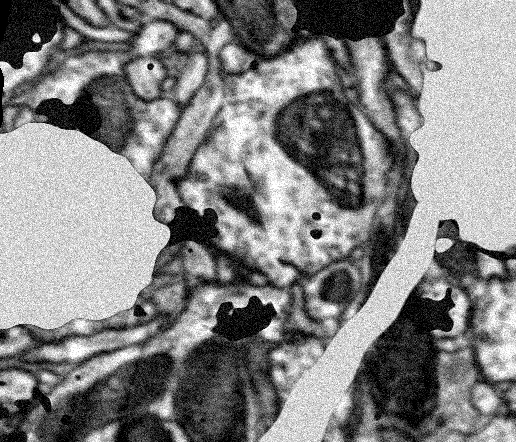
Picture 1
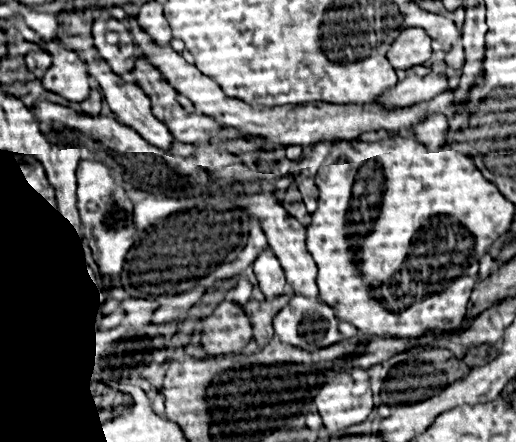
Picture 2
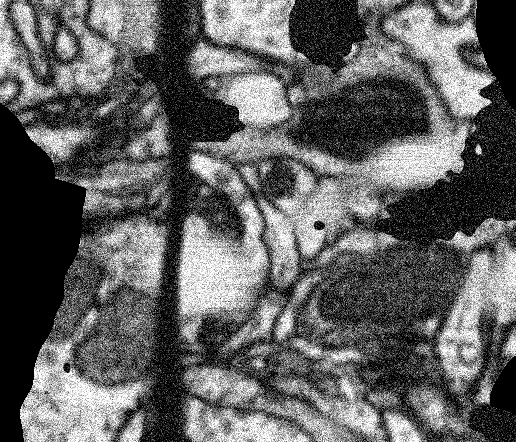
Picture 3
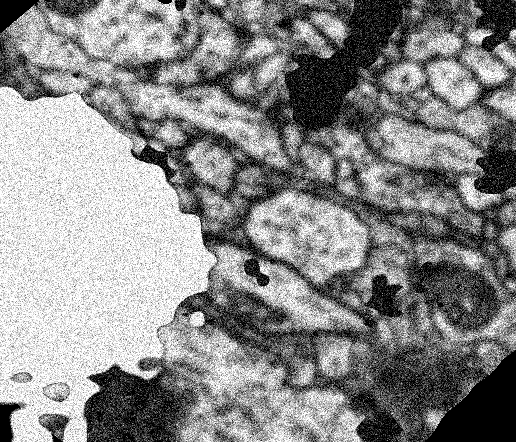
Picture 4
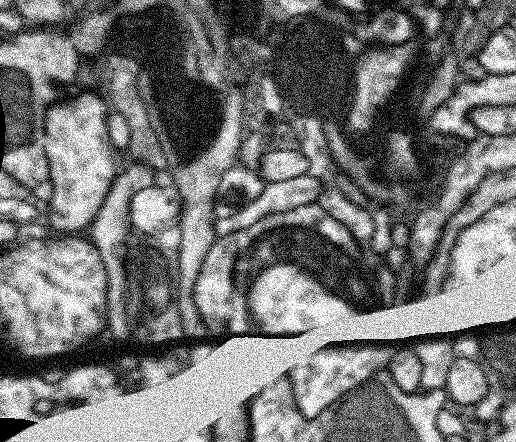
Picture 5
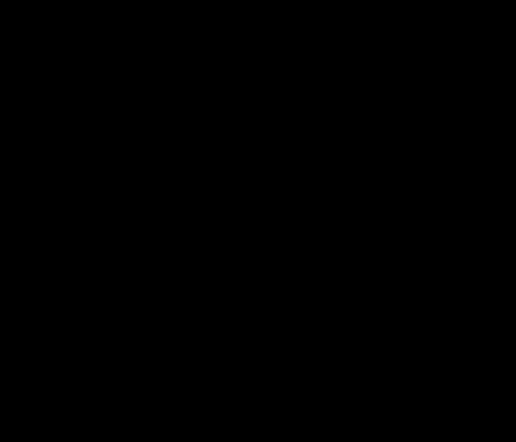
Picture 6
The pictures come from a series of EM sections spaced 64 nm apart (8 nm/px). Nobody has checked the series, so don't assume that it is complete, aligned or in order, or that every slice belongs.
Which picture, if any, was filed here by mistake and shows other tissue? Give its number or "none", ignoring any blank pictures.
4

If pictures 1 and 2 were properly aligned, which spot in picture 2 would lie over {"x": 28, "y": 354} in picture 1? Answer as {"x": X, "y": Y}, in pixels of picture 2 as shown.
{"x": 108, "y": 72}

